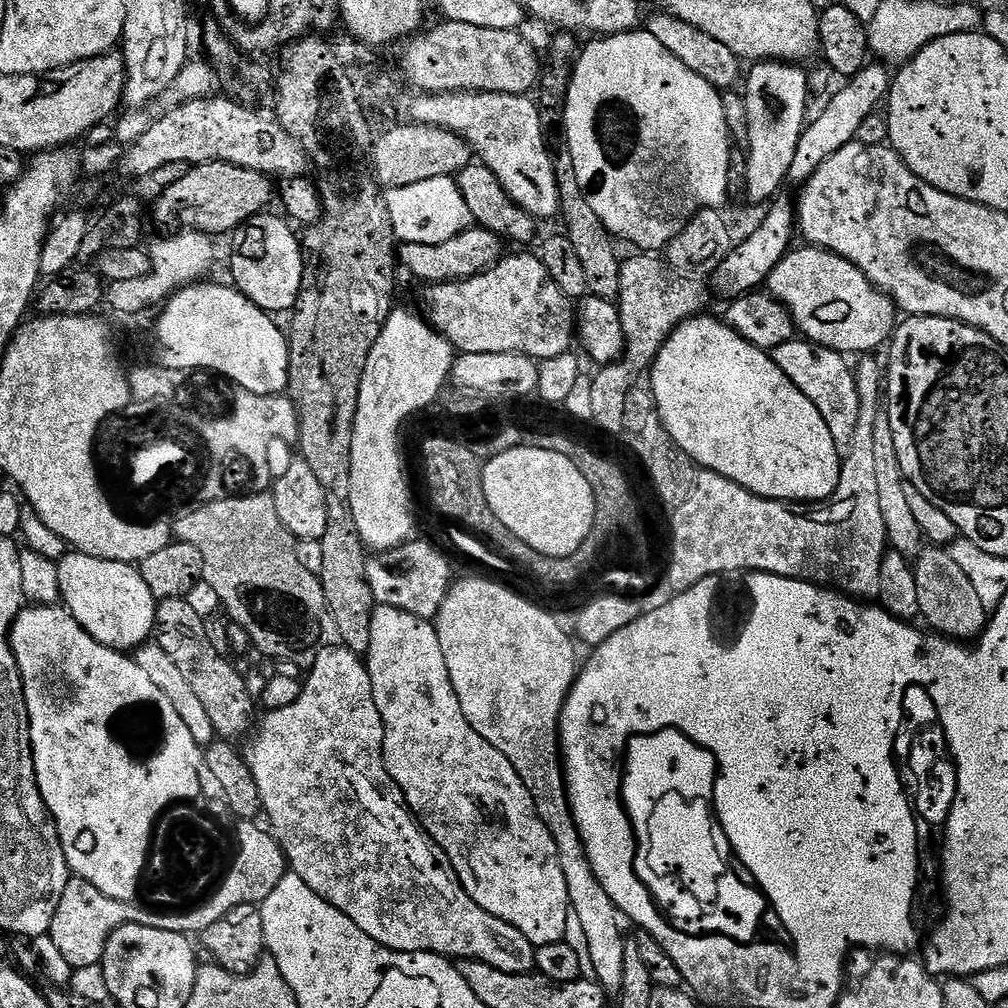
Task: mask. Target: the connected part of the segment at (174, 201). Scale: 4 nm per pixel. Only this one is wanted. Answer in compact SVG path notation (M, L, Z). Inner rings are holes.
M210 162L189 167L185 172L188 173L178 177L156 200L156 220L162 227L168 228L164 230L181 228L190 232L202 232L205 236L213 238L224 235L227 237L240 224L247 222L252 216L263 213L268 208L267 204L274 200L273 181L258 170L246 170L242 166L226 162Z

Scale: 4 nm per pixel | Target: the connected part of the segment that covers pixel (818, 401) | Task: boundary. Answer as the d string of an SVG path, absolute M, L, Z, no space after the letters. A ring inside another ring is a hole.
M793 338L782 345L778 345L770 352L771 358L777 366L814 402L818 414L830 426L830 438L834 438L837 448L847 449L850 438L854 434L854 426L858 424L858 392L853 369L841 353L829 348L819 348L817 344L810 344L803 338Z

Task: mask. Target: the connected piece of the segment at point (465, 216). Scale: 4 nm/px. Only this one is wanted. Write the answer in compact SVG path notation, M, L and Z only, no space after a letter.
M451 176L429 178L412 186L391 189L386 196L390 232L400 244L437 244L450 242L473 223L466 202L460 194L459 183Z

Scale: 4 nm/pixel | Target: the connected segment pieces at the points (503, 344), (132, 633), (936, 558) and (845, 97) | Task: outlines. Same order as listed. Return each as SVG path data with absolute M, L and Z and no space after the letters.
M501 255L492 267L477 276L465 280L447 280L444 284L433 284L427 289L424 304L428 307L426 319L444 339L452 343L457 353L506 354L518 352L531 356L537 362L552 359L569 351L574 344L574 304L564 296L547 272L539 255Z
M69 551L61 557L58 570L58 586L63 607L67 608L76 621L89 632L102 646L114 648L117 652L131 653L142 644L149 643L156 631L156 595L146 586L139 567L126 562L114 562L106 558L94 558L85 552Z
M940 546L921 547L914 556L914 571L920 607L919 615L923 619L928 619L927 627L935 630L939 635L961 642L979 637L990 619L989 609L982 606L970 578L962 574L958 562L950 558L948 551Z
M872 62L856 76L847 81L845 88L840 88L828 100L828 105L820 112L816 121L805 127L804 133L798 138L798 150L794 150L794 162L790 162L787 183L802 186L830 158L830 154L838 154L842 146L853 143L858 134L858 126L865 122L868 116L877 111L876 104L885 103L890 87L890 72L883 63Z

